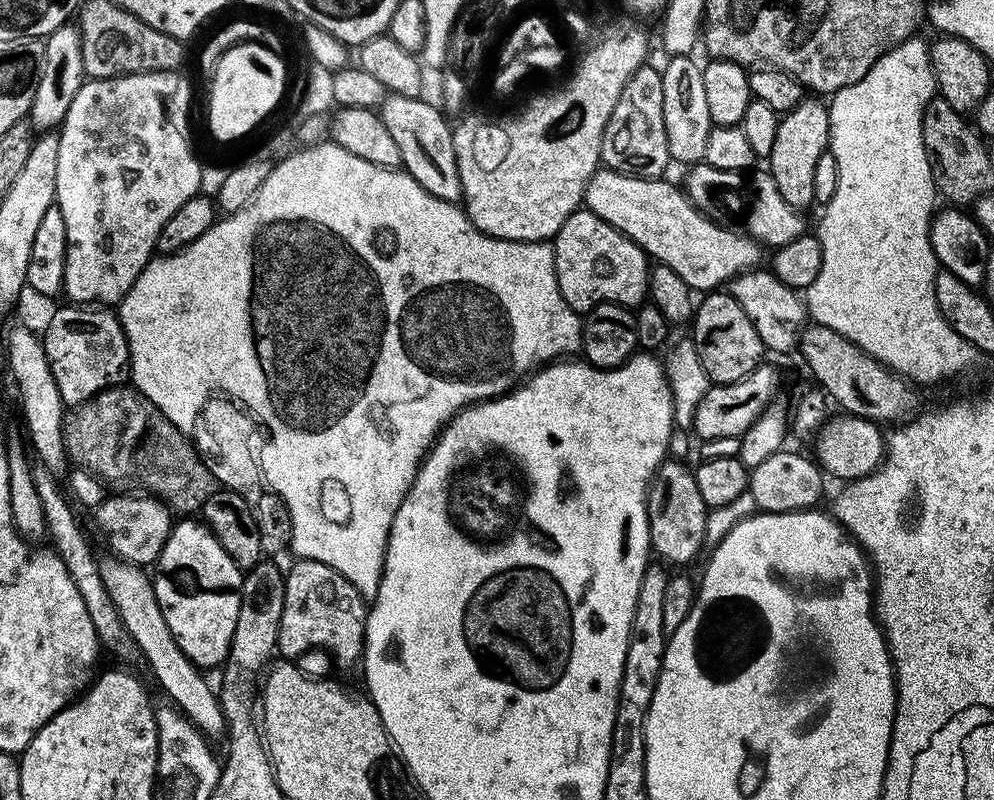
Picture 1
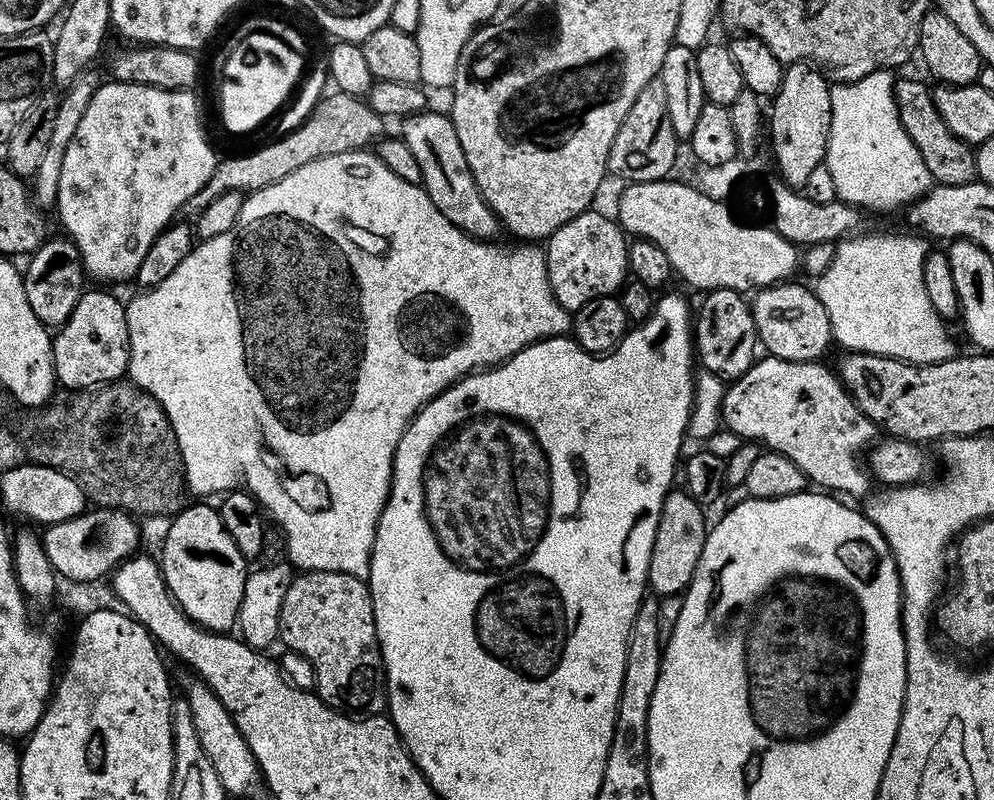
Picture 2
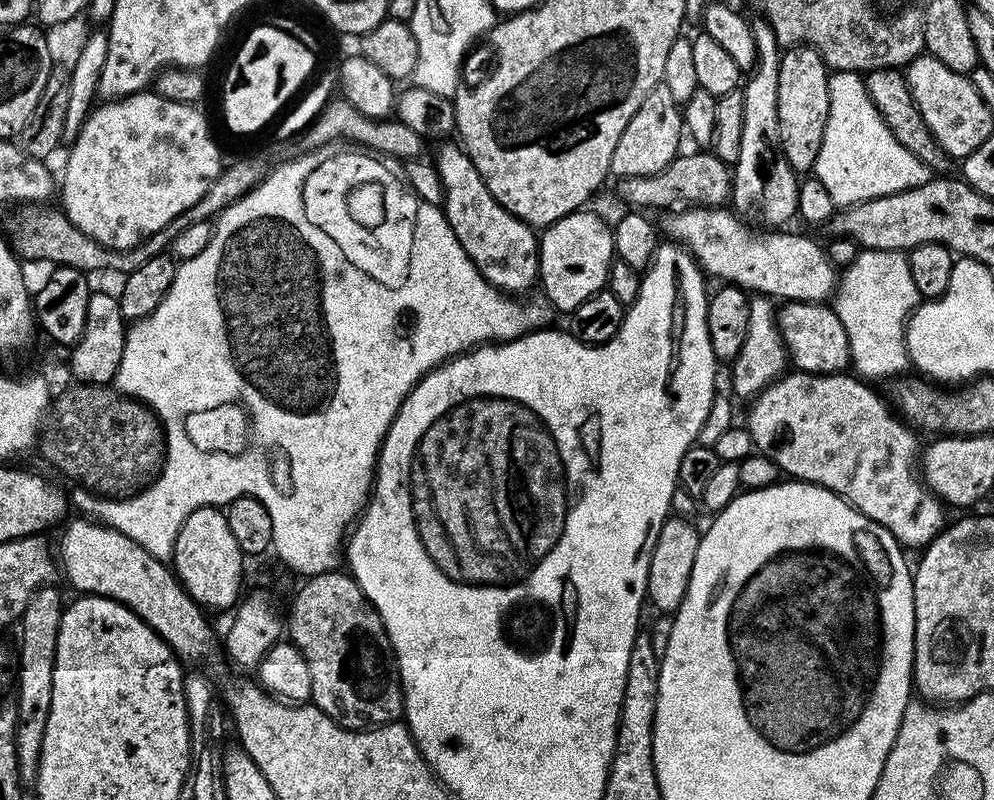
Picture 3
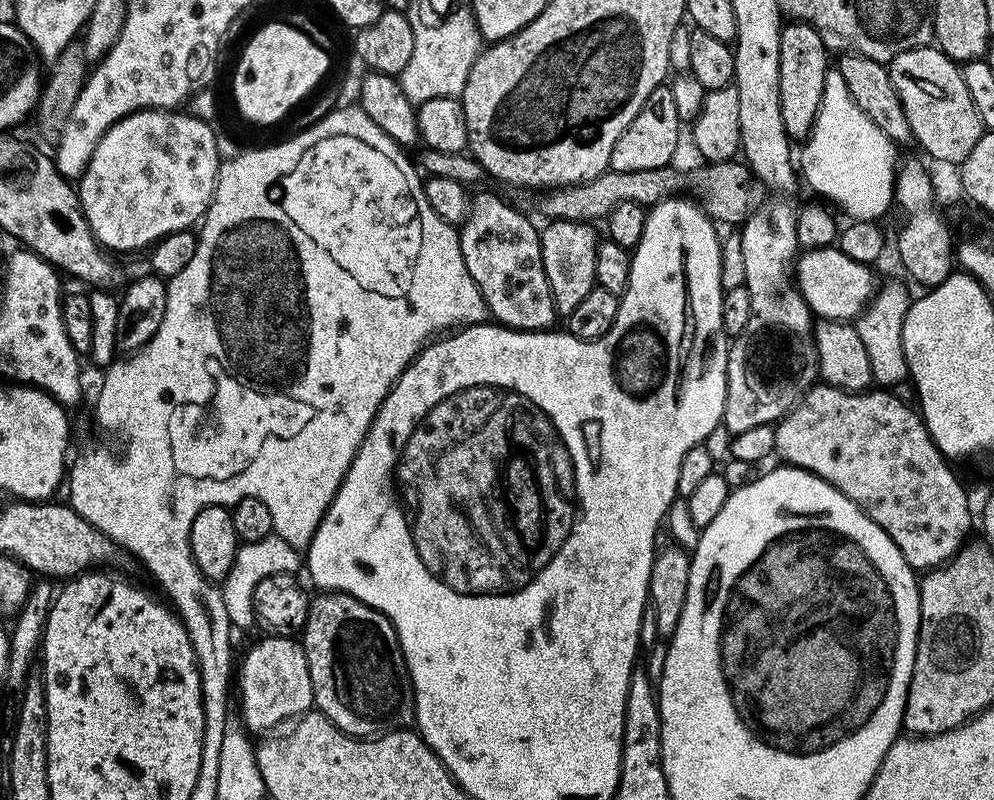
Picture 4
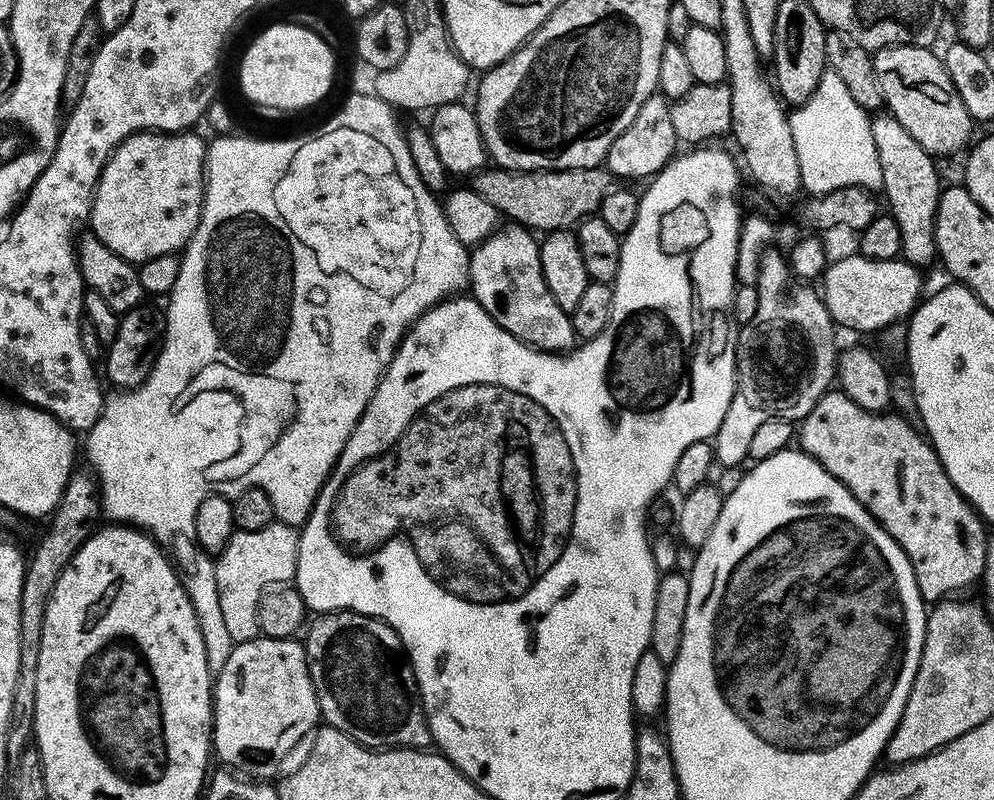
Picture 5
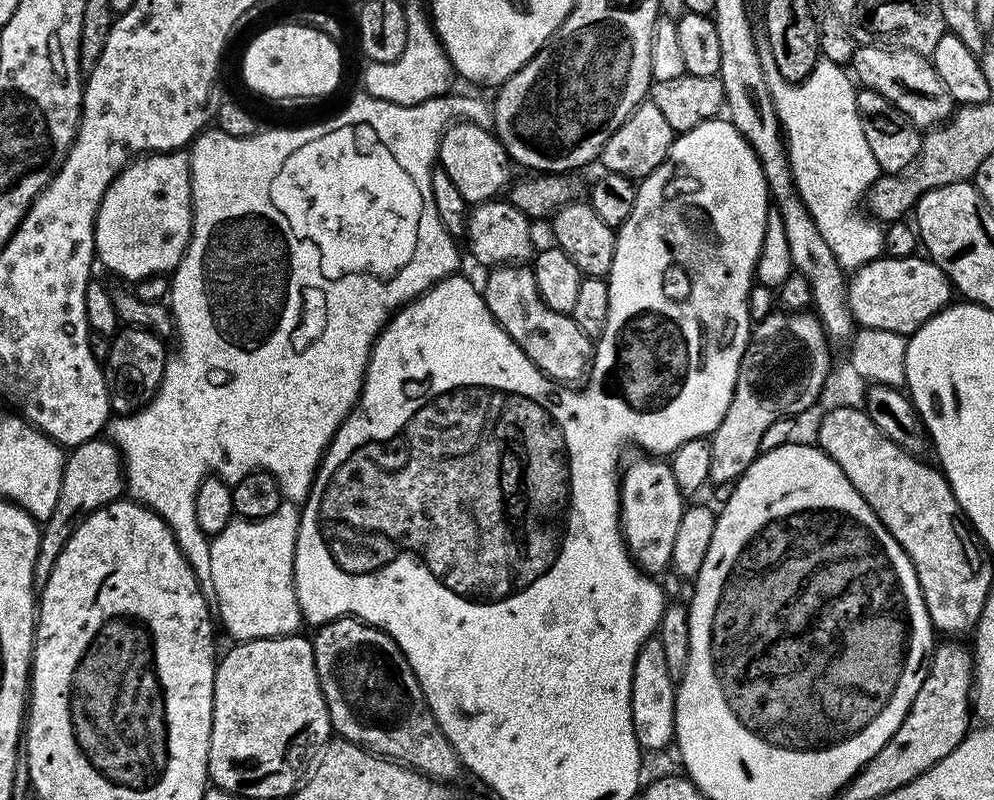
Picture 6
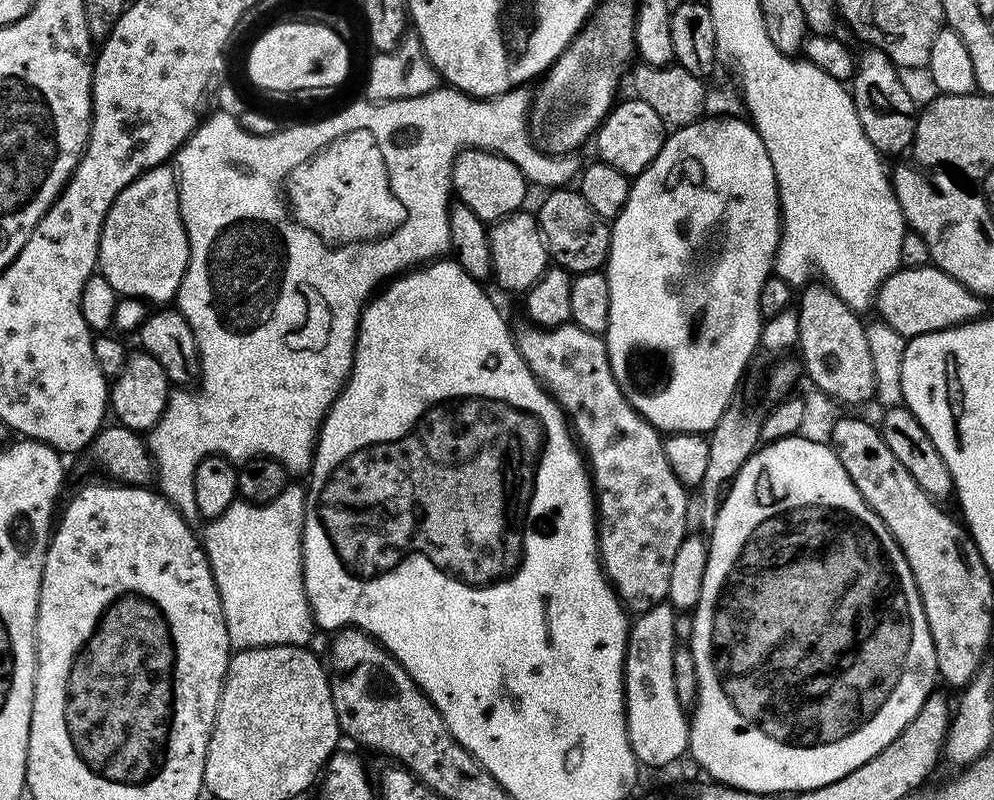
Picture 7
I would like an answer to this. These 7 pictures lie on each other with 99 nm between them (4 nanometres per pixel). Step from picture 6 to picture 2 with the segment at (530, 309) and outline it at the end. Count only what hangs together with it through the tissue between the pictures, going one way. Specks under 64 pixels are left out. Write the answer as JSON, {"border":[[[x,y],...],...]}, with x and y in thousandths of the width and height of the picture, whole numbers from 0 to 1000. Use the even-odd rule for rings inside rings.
{"border":[[[426,138],[405,146],[403,155],[406,156],[401,165],[425,213],[423,230],[427,241],[470,295],[490,301],[502,296],[499,294],[505,290],[503,274],[493,263],[477,228],[477,218],[473,218],[473,208],[469,203],[469,193],[465,193],[465,178],[461,178],[461,163],[457,163],[454,144],[447,141],[446,145],[443,140],[433,139]]]}

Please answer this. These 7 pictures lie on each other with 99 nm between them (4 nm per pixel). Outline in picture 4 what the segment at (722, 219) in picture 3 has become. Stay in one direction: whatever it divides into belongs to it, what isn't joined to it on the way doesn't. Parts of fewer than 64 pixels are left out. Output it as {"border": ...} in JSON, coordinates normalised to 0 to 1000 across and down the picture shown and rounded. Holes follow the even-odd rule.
{"border":[[[844,308],[815,310],[804,316],[799,331],[799,349],[818,396],[857,403],[873,384],[882,364],[883,354],[877,346],[877,339],[874,331],[859,328],[859,323],[851,323]]]}

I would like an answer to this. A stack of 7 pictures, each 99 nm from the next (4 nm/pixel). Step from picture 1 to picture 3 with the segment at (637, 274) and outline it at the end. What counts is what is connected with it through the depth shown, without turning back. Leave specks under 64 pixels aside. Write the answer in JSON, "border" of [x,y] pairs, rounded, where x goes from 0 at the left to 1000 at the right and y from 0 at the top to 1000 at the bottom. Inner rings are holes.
{"border":[[[592,264],[569,268],[569,273],[561,273],[561,278],[546,286],[541,295],[541,355],[547,359],[546,374],[566,393],[574,393],[581,383],[586,383],[586,378],[590,378],[590,373],[605,364],[611,356],[612,339],[618,329],[618,303],[613,276]]]}

